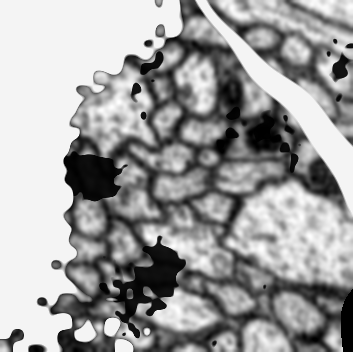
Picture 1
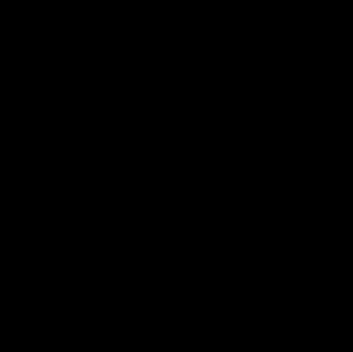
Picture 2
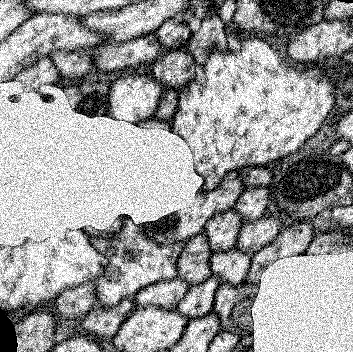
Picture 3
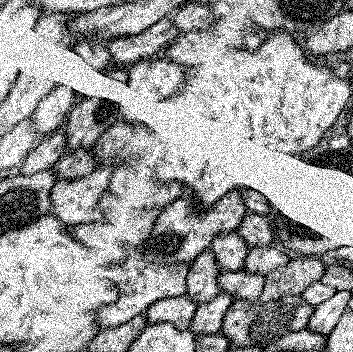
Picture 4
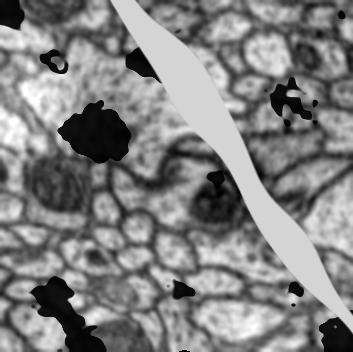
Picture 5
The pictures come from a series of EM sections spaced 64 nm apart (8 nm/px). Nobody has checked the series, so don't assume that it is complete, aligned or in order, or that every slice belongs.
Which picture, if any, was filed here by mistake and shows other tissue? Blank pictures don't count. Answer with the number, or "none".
none

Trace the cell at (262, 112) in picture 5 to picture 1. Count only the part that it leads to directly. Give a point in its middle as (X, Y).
(175, 158)

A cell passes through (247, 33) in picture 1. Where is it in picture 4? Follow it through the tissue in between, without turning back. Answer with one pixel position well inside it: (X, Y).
(93, 57)

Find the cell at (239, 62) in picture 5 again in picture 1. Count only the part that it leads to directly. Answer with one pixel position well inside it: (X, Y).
(162, 89)

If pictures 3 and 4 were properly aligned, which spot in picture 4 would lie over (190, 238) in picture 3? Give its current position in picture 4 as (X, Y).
(202, 252)

